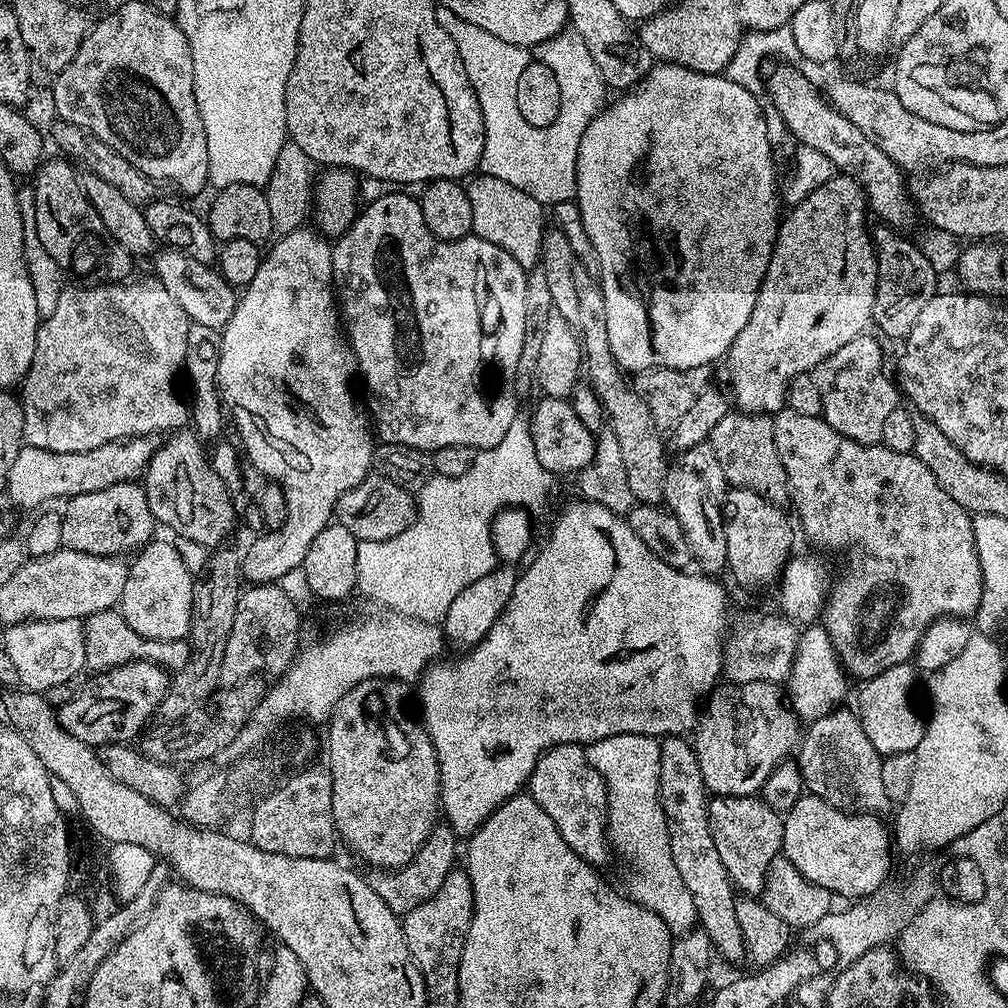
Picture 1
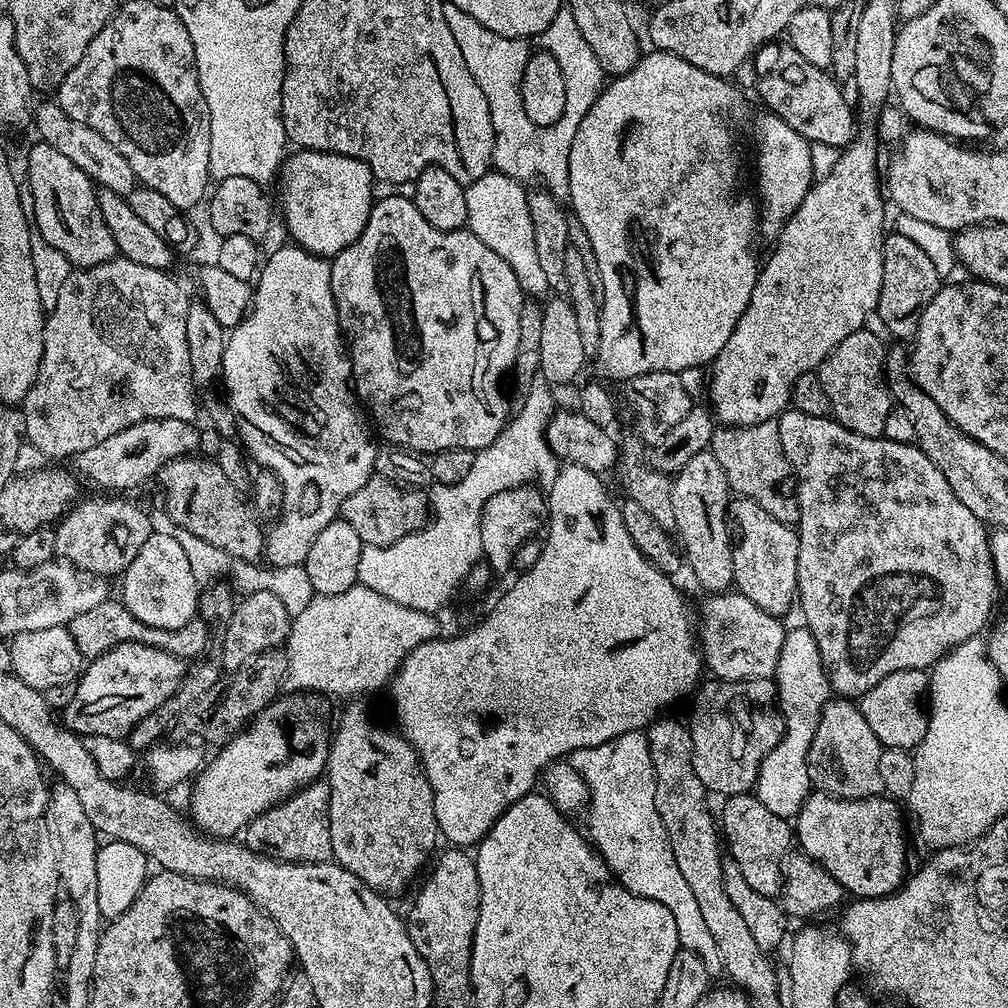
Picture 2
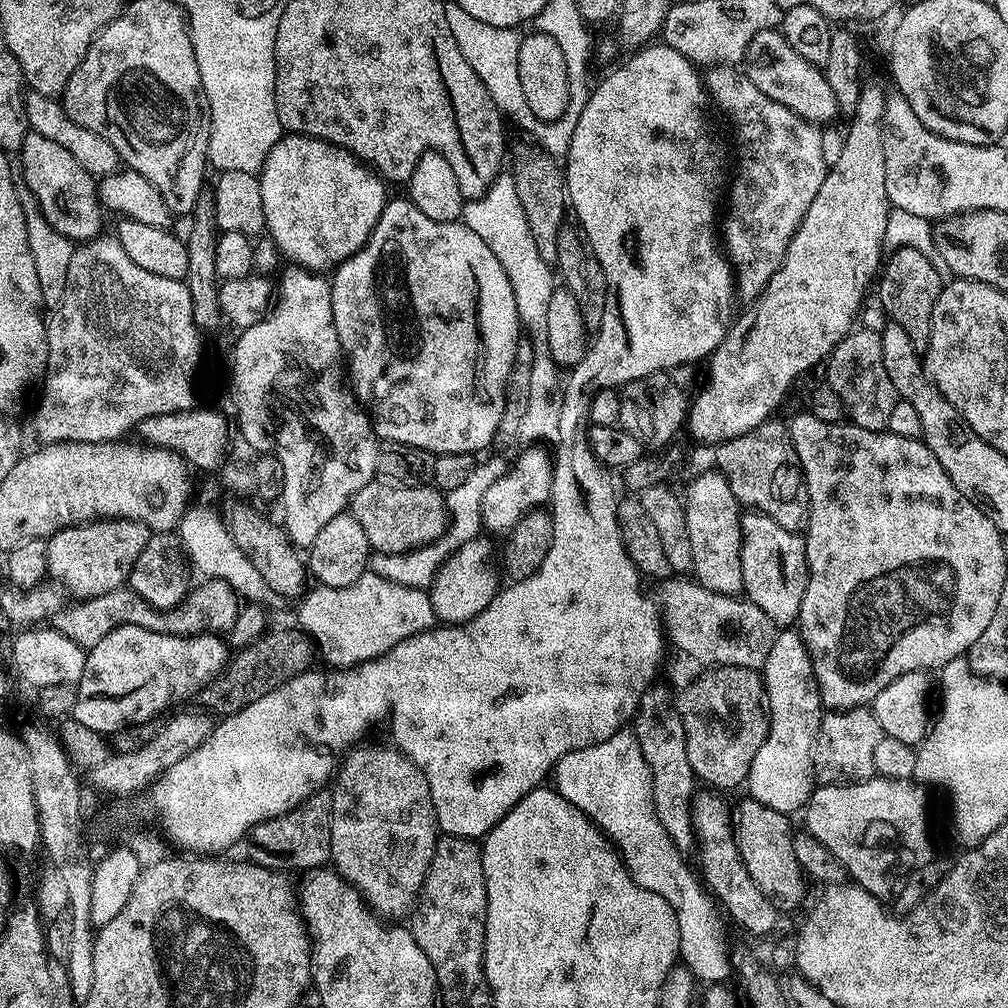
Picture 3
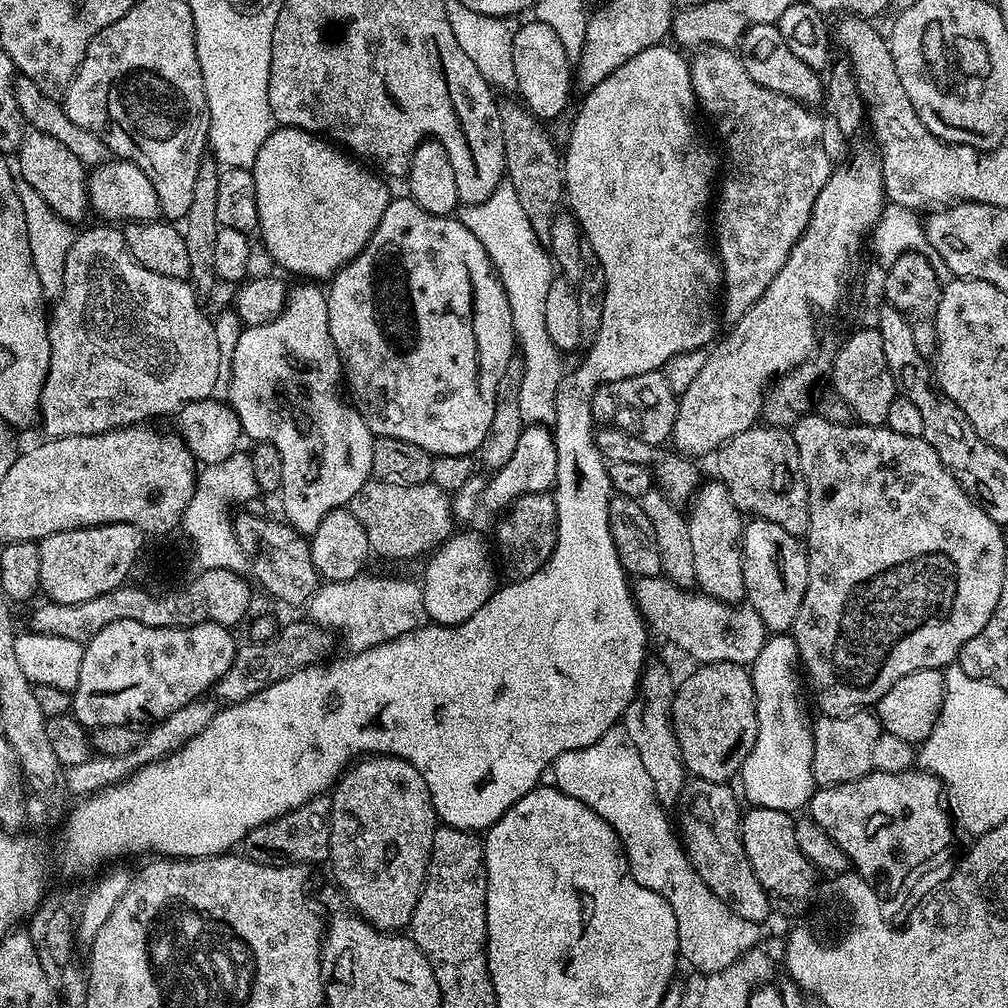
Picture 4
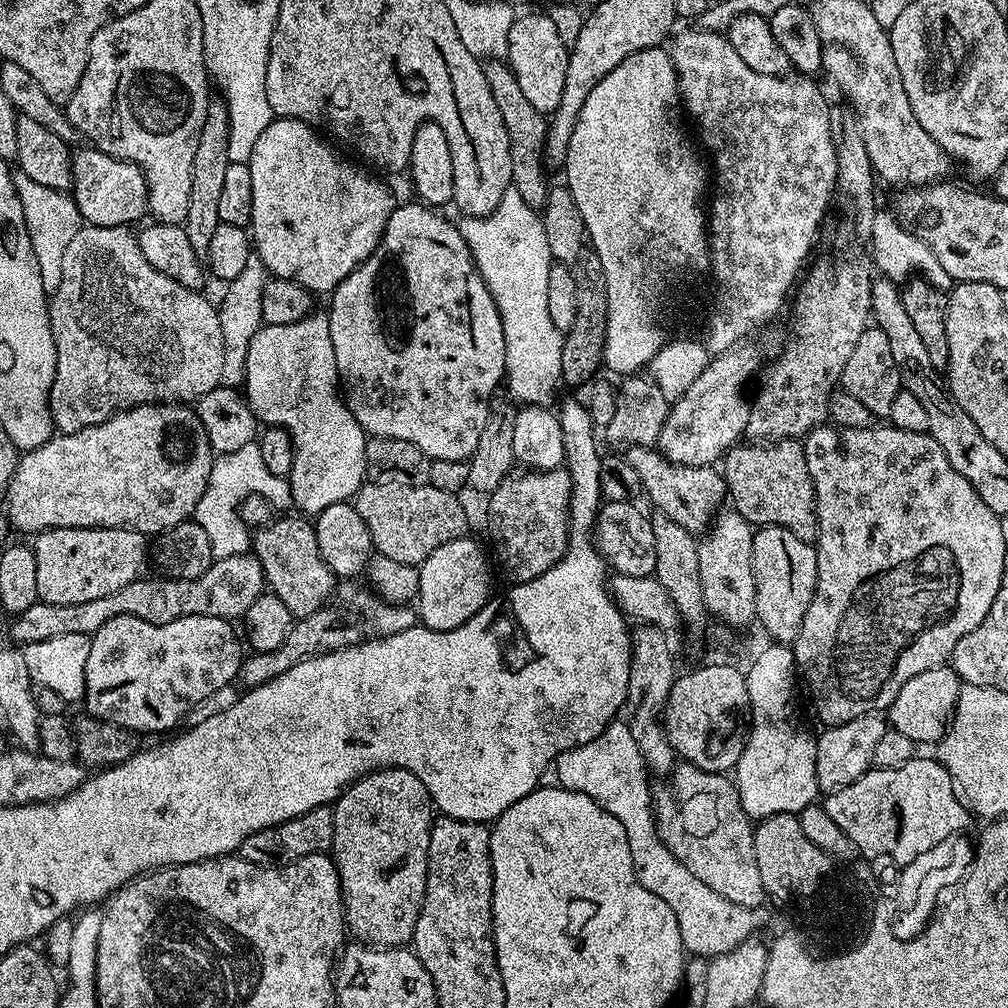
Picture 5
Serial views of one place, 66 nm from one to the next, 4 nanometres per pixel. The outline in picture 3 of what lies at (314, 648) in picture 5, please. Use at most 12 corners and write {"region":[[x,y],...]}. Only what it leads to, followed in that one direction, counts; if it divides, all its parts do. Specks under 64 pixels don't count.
{"region":[[300,630],[265,631],[198,693],[232,716],[309,671]]}

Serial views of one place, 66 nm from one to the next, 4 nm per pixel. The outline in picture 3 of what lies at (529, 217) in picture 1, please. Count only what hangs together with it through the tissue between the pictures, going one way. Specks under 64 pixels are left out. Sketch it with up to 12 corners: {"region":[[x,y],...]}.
{"region":[[515,175],[465,199],[462,222],[494,250],[521,325],[546,345],[554,268],[542,262]]}

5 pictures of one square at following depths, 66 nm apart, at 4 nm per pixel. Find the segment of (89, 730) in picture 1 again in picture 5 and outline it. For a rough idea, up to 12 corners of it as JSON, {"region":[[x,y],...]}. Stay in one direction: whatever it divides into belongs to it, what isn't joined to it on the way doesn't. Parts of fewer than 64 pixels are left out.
{"region":[[217,616],[93,632],[83,711],[171,733],[239,677]]}

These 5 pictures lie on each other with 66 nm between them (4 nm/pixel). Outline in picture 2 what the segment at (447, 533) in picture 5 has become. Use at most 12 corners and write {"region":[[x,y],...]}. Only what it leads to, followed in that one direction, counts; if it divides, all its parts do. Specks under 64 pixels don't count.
{"region":[[373,474],[340,516],[364,545],[390,546],[428,523],[423,491]]}

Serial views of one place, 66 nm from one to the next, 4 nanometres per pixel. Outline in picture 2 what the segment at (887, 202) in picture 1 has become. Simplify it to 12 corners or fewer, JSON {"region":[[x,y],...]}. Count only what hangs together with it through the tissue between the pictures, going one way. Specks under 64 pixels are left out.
{"region":[[787,42],[750,63],[767,111],[840,150],[858,131],[825,69]]}

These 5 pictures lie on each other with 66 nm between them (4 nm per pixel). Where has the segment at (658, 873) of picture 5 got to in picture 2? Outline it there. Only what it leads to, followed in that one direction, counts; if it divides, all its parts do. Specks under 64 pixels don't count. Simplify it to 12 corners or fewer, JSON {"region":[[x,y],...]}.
{"region":[[643,731],[574,750],[587,835],[626,890],[646,892]]}

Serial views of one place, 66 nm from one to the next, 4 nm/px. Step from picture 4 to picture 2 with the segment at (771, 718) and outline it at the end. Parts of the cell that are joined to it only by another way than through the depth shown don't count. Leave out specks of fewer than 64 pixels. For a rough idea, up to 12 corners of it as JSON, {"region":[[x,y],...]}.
{"region":[[806,626],[784,633],[774,677],[784,733],[754,789],[796,817],[808,751],[833,695]]}

